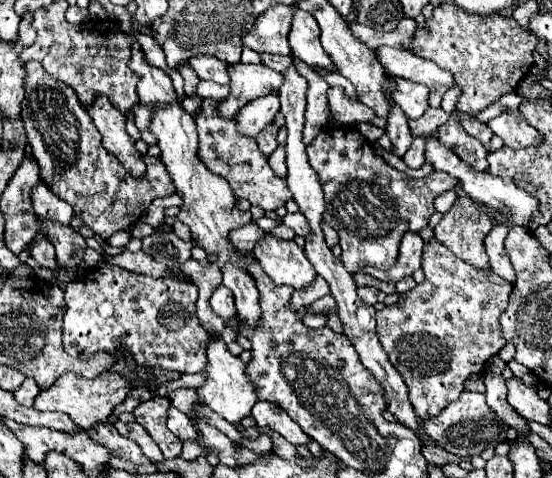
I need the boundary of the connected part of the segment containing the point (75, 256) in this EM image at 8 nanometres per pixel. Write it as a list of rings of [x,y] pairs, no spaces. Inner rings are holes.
[[[40,222],[40,232],[50,234],[50,242],[56,248],[58,266],[78,266],[82,264],[86,242],[80,234],[72,232],[70,226],[60,226],[54,222]]]

